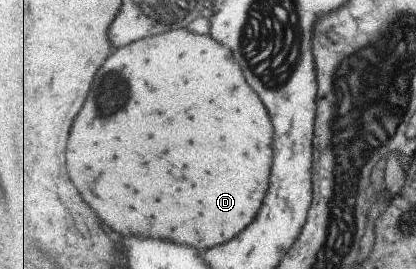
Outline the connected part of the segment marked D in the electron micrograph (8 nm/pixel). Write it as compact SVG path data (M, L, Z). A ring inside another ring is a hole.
M188 27L172 29L115 51L109 57L109 61L105 61L105 65L97 71L93 93L89 93L89 101L85 103L85 109L77 117L71 139L69 139L69 173L73 173L73 183L77 185L77 189L81 189L81 195L91 205L91 209L115 231L121 231L125 235L165 237L173 241L185 241L187 245L195 245L197 249L209 249L209 247L229 241L255 219L269 187L269 171L271 171L271 161L273 161L271 145L273 145L273 123L271 123L269 111L259 99L259 95L245 81L241 65L235 61L231 49L217 43L211 34L198 34L189 31Z

